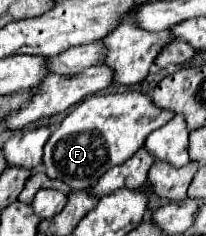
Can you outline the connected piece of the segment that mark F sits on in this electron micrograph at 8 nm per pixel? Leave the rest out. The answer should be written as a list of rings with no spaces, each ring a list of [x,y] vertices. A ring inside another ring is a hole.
[[[139,90],[89,96],[63,118],[59,128],[45,144],[45,174],[65,182],[71,190],[89,188],[97,184],[97,180],[111,166],[123,164],[127,158],[131,158],[145,144],[145,138],[171,118],[173,112],[157,108],[153,100]]]

